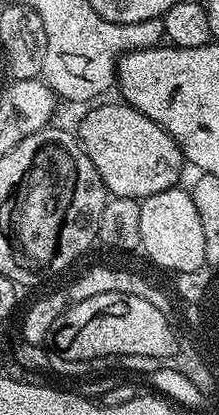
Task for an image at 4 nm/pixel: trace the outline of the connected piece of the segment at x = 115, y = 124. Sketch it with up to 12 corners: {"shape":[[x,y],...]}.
{"shape":[[125,102],[91,107],[76,135],[110,196],[179,183],[184,157]]}

